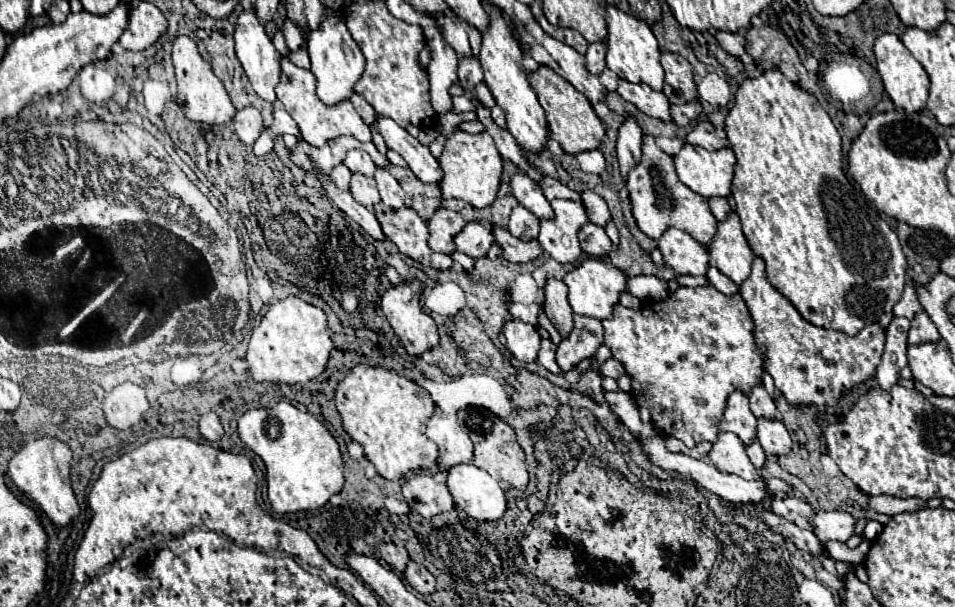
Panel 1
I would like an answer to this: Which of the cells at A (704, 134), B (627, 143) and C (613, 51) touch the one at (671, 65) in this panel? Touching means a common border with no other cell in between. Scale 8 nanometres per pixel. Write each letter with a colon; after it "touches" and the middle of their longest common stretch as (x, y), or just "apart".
A: apart
B: apart
C: touches (663, 71)

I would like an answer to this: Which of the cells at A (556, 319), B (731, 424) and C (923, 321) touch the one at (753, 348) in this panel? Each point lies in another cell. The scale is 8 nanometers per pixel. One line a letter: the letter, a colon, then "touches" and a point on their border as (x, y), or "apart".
A: apart
B: touches (726, 405)
C: apart

